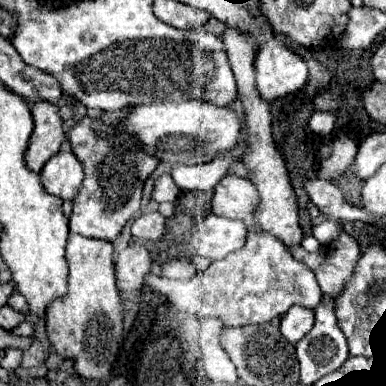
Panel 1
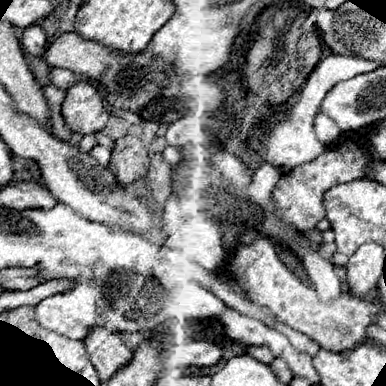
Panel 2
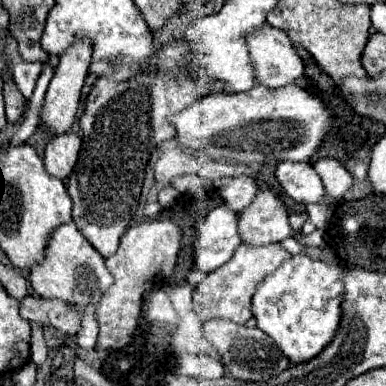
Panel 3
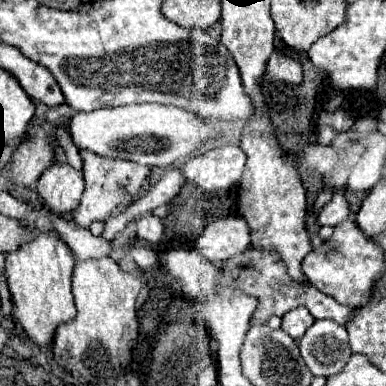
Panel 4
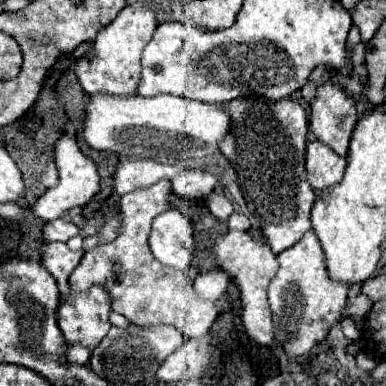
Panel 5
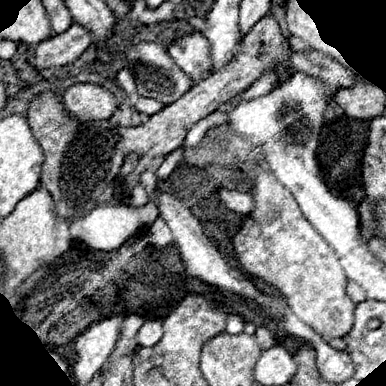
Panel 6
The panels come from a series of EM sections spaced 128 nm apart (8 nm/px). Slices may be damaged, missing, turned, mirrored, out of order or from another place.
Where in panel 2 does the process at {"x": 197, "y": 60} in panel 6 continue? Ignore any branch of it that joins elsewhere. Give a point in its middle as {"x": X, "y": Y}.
{"x": 18, "y": 196}

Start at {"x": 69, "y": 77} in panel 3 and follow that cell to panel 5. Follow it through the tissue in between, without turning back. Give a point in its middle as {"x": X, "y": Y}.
{"x": 333, "y": 119}

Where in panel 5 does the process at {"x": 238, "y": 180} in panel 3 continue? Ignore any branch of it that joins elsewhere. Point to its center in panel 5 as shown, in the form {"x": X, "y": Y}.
{"x": 138, "y": 286}

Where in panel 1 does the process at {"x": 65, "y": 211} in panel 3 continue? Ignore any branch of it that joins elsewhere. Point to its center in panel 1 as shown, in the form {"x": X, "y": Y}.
{"x": 34, "y": 230}

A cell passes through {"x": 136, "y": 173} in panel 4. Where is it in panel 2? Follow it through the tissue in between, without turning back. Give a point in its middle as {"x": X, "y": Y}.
{"x": 102, "y": 153}

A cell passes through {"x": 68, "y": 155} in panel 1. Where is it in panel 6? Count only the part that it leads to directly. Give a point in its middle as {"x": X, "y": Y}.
{"x": 89, "y": 103}

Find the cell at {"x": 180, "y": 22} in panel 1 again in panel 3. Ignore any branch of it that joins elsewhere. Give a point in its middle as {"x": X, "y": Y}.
{"x": 156, "y": 9}

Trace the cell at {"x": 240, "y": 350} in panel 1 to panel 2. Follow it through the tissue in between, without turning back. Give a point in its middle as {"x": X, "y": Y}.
{"x": 355, "y": 104}

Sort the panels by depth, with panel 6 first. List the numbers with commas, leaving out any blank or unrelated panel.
6, 2, 4, 1, 5, 3

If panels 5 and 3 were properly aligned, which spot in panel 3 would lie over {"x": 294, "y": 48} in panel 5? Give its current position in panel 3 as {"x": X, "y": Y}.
{"x": 91, "y": 48}

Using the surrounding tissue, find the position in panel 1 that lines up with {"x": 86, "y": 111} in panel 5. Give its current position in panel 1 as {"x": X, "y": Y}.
{"x": 299, "y": 111}

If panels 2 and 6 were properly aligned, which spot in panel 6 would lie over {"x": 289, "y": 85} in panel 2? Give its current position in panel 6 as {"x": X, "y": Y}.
{"x": 93, "y": 304}

